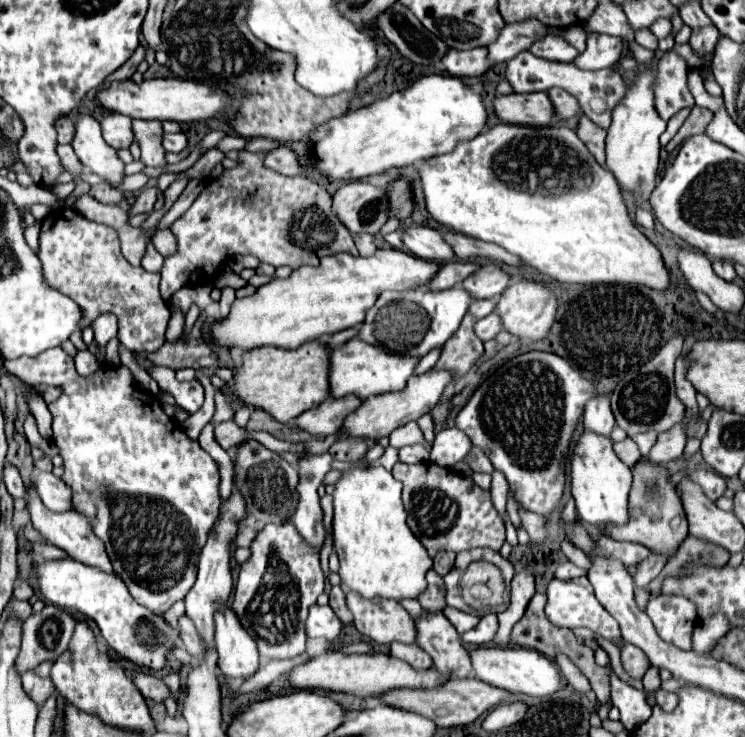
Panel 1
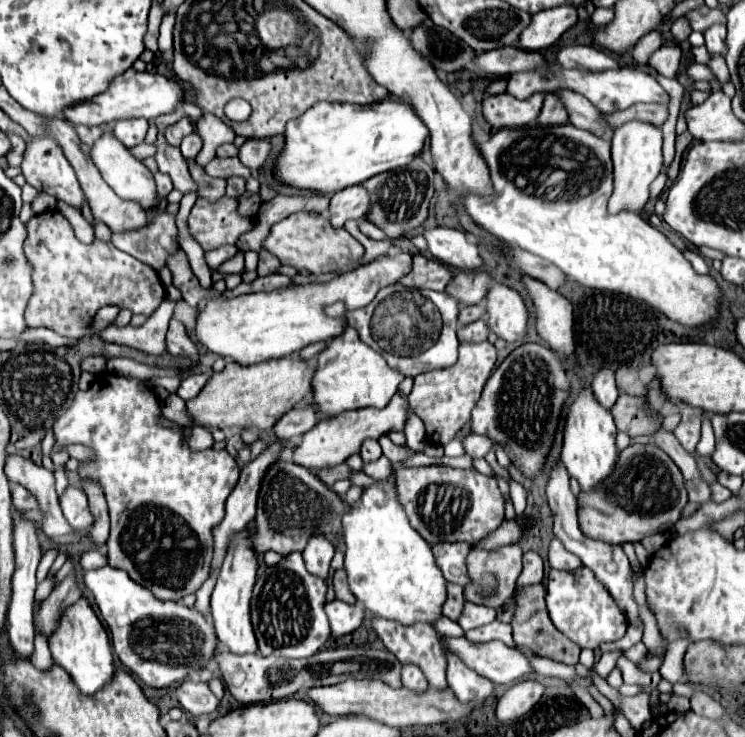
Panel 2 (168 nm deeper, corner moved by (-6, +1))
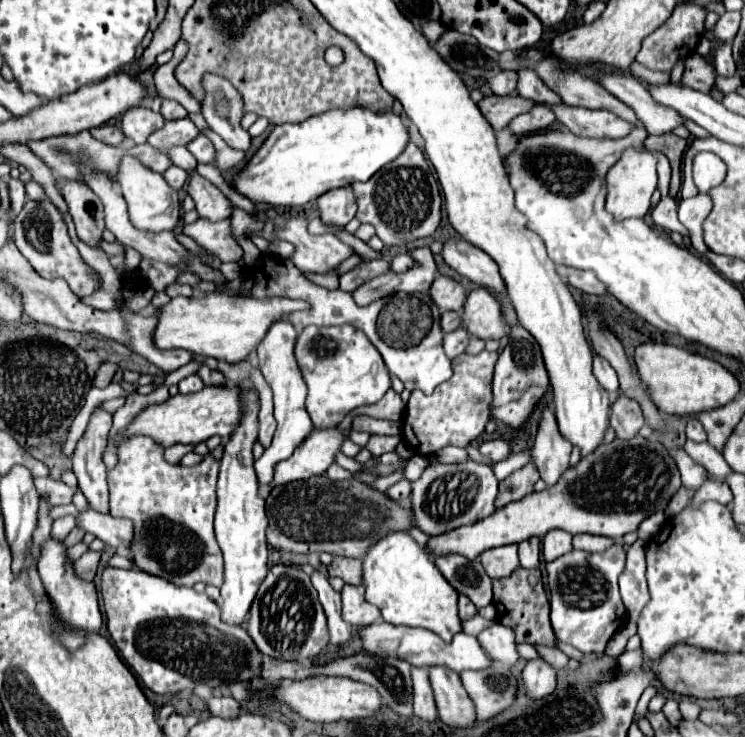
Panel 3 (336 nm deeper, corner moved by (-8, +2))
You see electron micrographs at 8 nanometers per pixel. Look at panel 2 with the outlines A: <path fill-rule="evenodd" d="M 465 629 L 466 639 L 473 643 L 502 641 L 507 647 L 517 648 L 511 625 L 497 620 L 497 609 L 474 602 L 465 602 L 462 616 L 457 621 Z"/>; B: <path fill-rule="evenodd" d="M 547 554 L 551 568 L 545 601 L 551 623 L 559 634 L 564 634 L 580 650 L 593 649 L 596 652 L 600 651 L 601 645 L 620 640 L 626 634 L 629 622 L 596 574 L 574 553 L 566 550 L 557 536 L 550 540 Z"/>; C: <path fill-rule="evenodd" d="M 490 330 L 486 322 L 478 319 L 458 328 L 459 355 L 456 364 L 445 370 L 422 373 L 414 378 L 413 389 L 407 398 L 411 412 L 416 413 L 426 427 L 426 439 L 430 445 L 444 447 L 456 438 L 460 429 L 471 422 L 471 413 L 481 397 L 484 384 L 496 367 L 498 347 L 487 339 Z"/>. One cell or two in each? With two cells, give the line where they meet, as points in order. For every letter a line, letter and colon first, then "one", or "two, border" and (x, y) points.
A: two, border (496, 620), (480, 626), (465, 631)
B: two, border (582, 563), (573, 569), (551, 568)
C: two, border (486, 340), (474, 343), (463, 341), (459, 344)

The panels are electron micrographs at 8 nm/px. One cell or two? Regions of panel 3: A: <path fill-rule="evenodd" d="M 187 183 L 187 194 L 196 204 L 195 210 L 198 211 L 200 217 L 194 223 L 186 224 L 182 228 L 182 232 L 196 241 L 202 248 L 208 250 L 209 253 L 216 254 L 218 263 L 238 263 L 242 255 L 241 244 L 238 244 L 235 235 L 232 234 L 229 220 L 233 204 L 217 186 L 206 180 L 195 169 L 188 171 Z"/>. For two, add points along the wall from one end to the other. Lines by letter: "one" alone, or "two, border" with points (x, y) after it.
A: two, border (200, 217), (205, 217), (211, 221), (217, 221), (222, 218), (228, 219)

